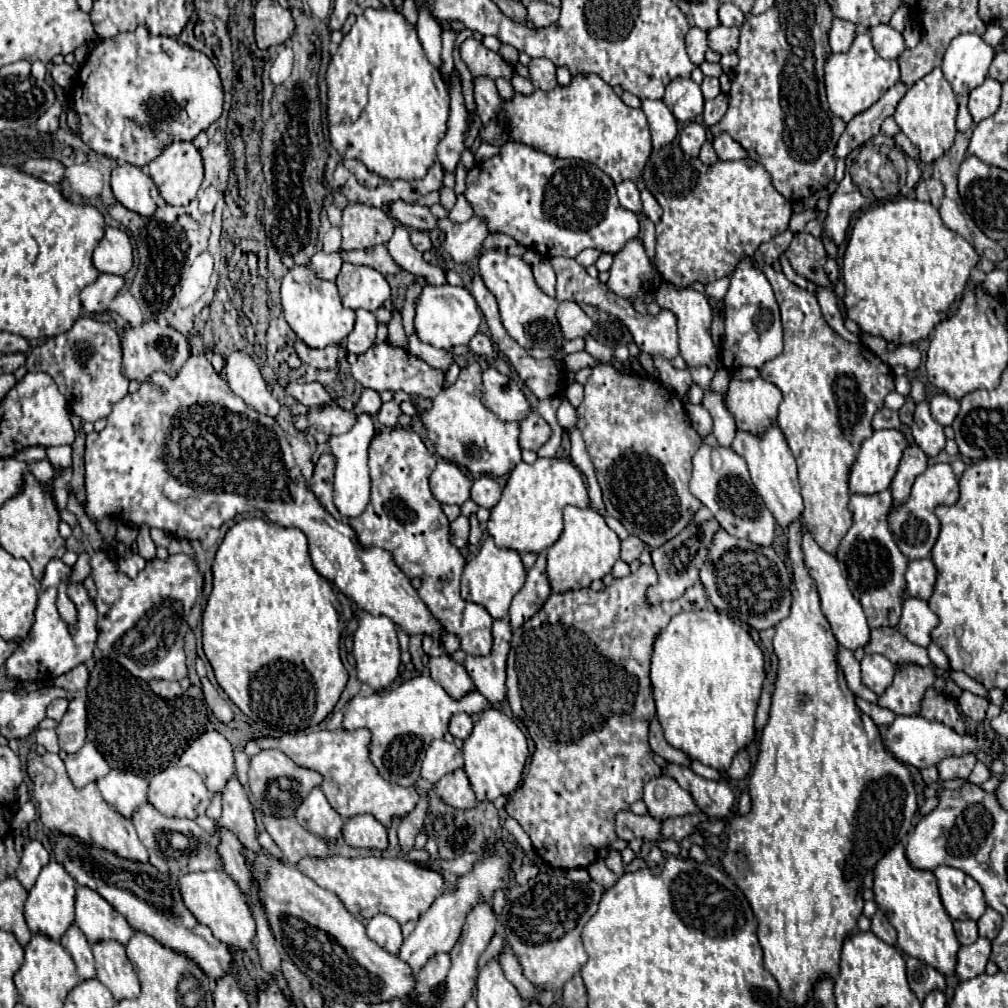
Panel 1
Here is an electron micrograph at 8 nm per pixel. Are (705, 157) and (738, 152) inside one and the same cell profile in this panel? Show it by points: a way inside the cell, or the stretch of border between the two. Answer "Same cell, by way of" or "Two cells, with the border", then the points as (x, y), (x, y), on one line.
Two cells, with the border (711, 139), (712, 145), (716, 150), (716, 155), (718, 156), (719, 160)

